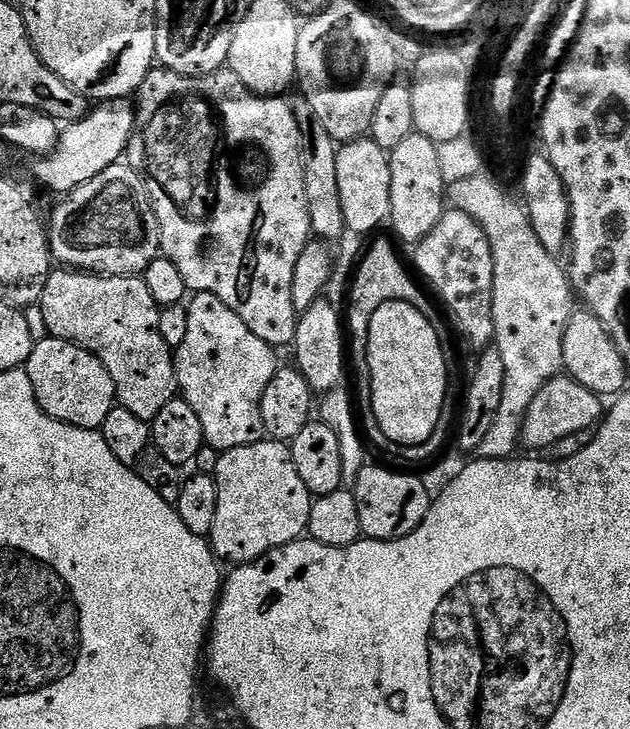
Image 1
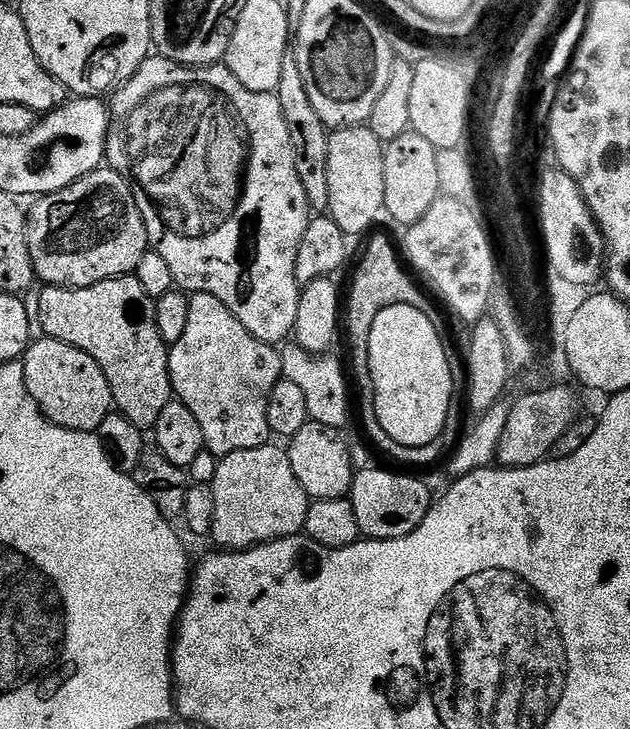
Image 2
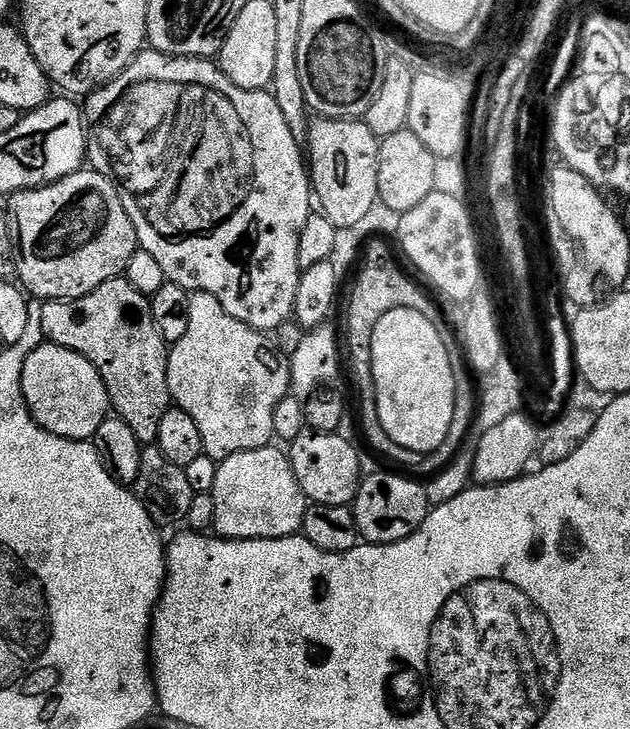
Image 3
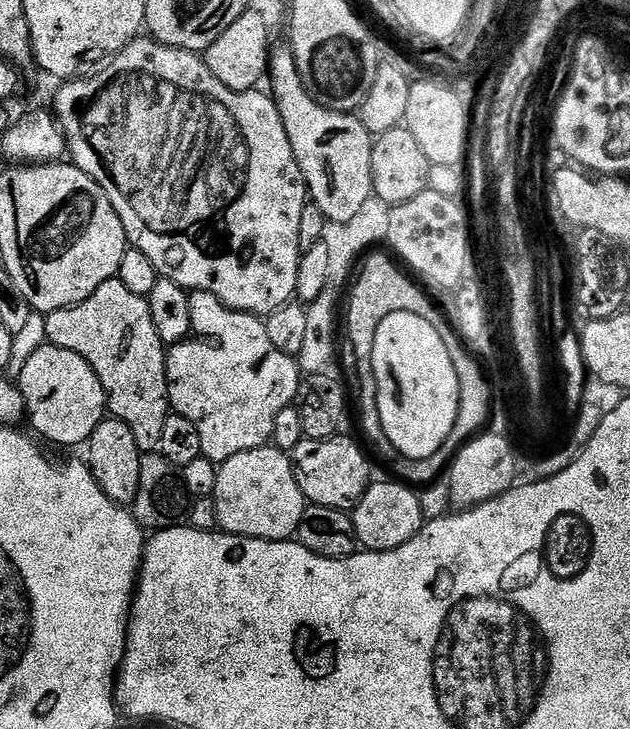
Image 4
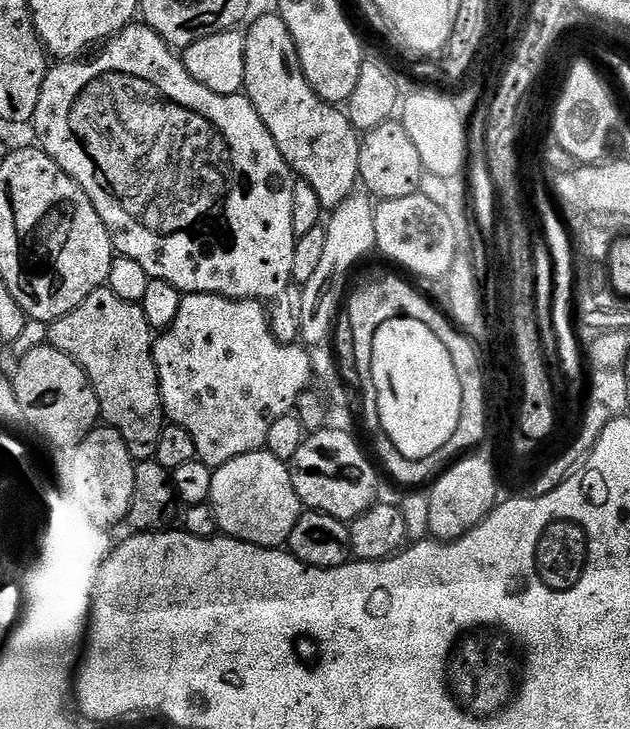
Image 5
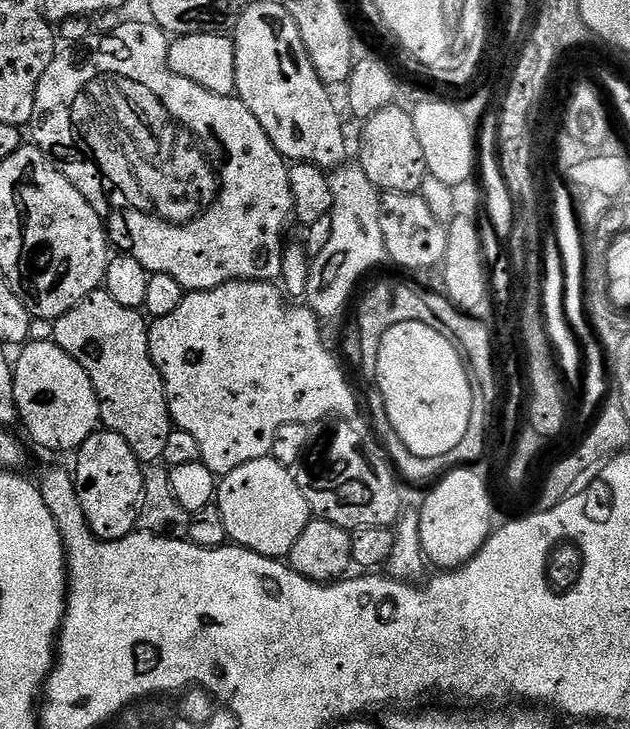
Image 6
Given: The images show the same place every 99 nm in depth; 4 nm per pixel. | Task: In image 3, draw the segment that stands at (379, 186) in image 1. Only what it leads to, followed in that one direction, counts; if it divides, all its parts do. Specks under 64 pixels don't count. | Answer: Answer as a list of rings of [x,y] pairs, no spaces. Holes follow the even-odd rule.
[[[316,118],[308,129],[306,163],[319,211],[339,229],[356,227],[364,223],[367,215],[377,207],[378,154],[380,141],[366,126],[363,119],[326,120]]]

